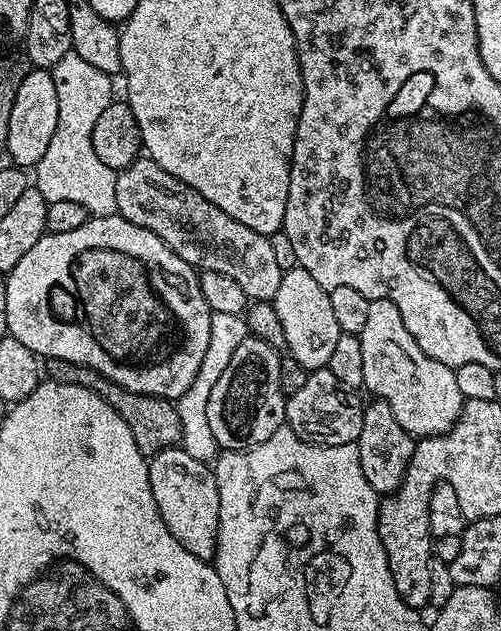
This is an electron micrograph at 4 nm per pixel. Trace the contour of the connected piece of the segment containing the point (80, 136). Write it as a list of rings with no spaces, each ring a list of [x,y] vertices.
[[[74,51],[67,53],[65,59],[50,70],[50,74],[57,87],[59,118],[57,131],[53,131],[53,139],[49,139],[45,155],[41,155],[39,162],[33,166],[34,188],[41,191],[48,203],[81,203],[91,217],[116,216],[119,211],[116,170],[105,167],[93,149],[93,127],[97,123],[97,115],[101,115],[101,111],[105,111],[113,100],[112,78],[81,59],[81,55]]]

